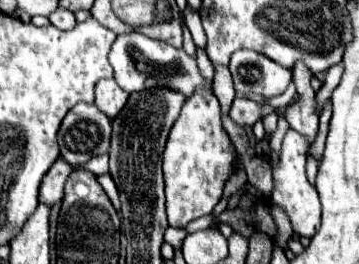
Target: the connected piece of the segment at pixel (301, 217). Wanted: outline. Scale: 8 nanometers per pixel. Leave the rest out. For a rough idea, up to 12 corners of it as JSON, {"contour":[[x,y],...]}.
{"contour":[[288,130],[272,166],[268,208],[298,236],[320,226],[320,200],[306,178],[306,138]]}

